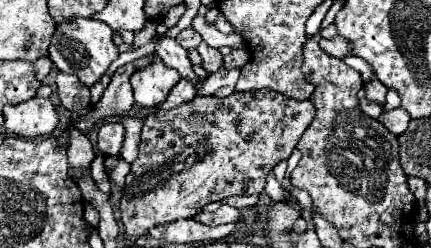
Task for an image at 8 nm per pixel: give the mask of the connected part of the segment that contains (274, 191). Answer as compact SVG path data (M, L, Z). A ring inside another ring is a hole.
M268 173L268 179L266 179L266 187L264 191L268 193L270 199L276 199L276 201L284 201L284 191L282 191L282 185L280 181L274 177L274 173Z

